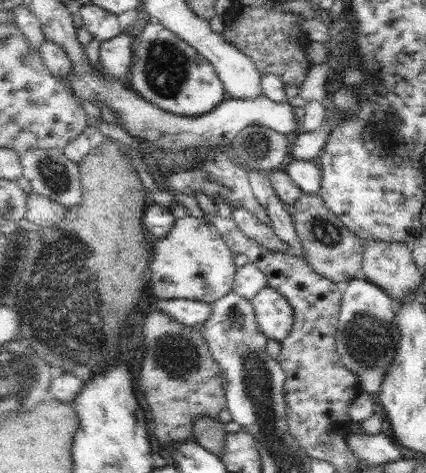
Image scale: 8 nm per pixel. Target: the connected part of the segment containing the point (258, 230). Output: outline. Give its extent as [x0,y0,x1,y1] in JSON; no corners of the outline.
[234,205,292,252]

